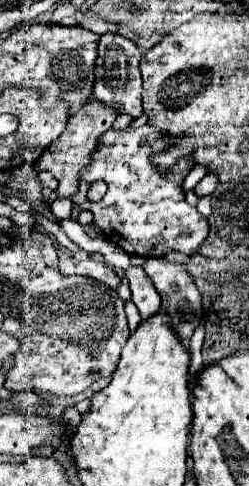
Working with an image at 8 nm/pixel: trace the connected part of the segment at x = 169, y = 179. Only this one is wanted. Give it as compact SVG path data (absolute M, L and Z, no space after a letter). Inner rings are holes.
M149 124L141 128L129 126L125 130L109 128L99 138L91 164L79 174L79 190L71 200L83 210L91 210L93 224L101 228L101 234L129 254L157 260L169 252L193 254L209 236L209 220L199 214L195 206L187 204L183 190L185 176L197 166L195 158L191 154L179 158L165 170L165 174L161 174L161 170L151 162L153 156L165 152L173 144L175 142L167 132L159 132ZM95 180L105 180L109 188L101 202L91 204L85 194L89 184Z

